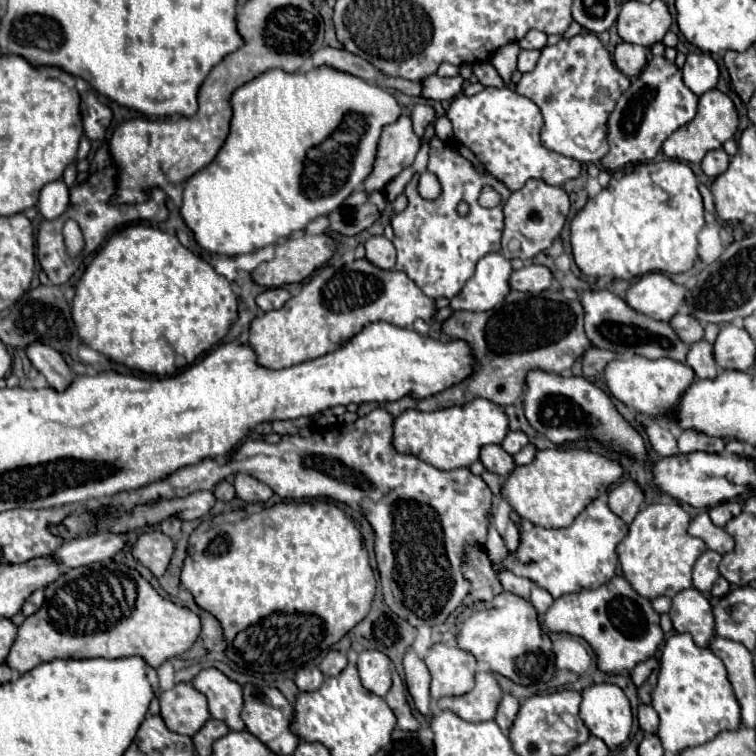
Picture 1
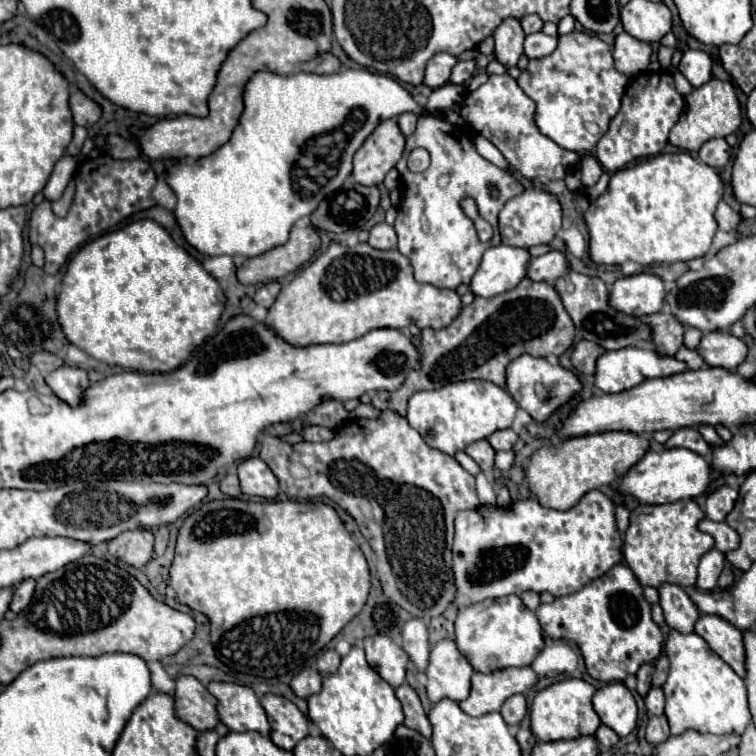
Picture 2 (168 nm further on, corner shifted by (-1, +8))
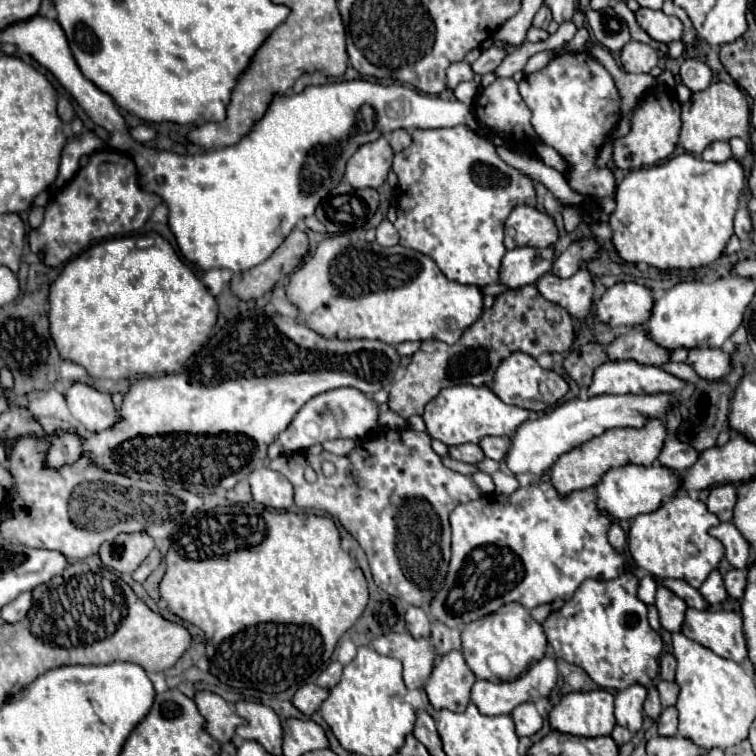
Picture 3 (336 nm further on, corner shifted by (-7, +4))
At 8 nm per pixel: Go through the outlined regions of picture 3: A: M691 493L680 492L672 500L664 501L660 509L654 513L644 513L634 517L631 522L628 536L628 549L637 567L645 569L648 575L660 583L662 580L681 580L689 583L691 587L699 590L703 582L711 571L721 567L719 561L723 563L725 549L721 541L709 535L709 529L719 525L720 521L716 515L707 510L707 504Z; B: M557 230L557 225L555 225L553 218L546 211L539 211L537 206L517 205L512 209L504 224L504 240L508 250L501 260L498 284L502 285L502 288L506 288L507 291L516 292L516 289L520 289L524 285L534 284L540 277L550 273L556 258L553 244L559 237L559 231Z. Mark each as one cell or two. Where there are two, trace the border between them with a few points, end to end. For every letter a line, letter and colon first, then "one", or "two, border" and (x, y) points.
A: one
B: two, border (552, 246), (544, 246), (542, 248), (516, 246), (508, 249)

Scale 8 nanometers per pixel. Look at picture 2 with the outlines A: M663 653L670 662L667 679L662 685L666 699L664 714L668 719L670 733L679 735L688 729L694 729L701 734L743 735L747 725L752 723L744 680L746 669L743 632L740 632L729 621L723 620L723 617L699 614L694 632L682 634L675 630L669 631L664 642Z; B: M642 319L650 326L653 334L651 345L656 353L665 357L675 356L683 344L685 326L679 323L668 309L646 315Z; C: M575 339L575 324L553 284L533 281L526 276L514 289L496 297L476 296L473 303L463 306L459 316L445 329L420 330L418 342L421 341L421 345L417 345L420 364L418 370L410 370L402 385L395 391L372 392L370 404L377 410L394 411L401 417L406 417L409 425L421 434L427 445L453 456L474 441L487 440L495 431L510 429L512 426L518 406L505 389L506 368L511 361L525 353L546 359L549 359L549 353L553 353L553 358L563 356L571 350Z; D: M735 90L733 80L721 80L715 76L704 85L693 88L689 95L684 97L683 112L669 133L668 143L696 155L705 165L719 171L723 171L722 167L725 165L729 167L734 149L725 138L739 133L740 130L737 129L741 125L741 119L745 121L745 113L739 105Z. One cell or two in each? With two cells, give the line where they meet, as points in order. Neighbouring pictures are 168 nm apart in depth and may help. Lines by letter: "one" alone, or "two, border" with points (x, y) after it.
A: two, border (693, 632), (696, 632), (743, 678)
B: one
C: two, border (504, 388), (488, 380), (468, 379), (440, 388), (419, 390), (407, 401), (406, 416)
D: two, border (724, 138), (714, 137), (707, 140), (697, 150), (696, 155)

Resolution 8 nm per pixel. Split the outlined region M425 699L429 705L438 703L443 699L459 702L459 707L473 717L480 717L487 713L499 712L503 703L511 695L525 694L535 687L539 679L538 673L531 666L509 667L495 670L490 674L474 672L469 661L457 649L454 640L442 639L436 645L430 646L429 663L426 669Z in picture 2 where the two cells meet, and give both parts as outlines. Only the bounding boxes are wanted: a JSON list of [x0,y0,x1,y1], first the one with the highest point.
[[425,639,474,705],[459,666,538,717]]

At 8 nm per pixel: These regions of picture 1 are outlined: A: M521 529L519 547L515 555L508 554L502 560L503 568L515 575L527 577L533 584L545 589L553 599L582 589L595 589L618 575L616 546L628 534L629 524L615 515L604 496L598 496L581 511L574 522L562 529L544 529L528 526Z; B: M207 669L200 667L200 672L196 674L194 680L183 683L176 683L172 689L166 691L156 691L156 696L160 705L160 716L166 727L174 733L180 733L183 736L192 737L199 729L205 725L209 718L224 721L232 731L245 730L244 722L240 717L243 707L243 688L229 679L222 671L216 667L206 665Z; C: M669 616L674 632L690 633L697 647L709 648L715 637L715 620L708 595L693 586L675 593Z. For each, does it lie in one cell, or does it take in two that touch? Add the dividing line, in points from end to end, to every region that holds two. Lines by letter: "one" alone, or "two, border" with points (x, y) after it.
A: one
B: two, border (190, 684), (204, 695), (207, 710), (211, 717)
C: one

